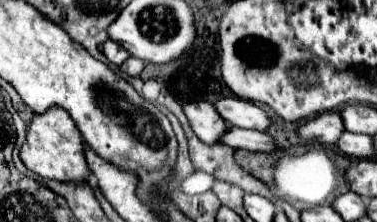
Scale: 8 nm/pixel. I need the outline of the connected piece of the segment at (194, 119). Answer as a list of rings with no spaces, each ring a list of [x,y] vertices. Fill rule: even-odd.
[[[189,101],[183,103],[183,113],[187,115],[193,133],[203,143],[217,143],[219,133],[227,129],[227,123],[215,113],[213,105],[209,101]]]

